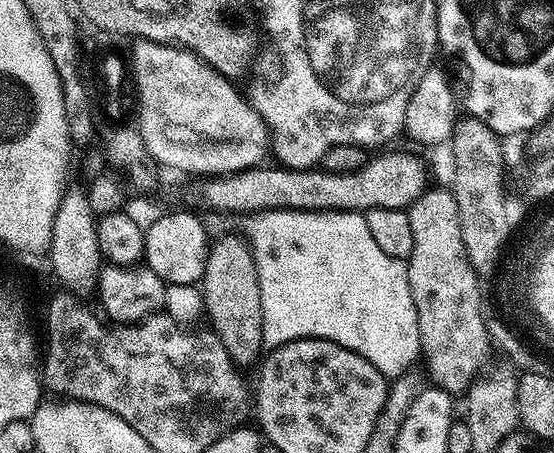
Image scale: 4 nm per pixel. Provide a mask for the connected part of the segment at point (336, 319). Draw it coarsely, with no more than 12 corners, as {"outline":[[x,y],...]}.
{"outline":[[357,210],[241,230],[264,347],[324,338],[388,380],[420,357],[407,267]]}

